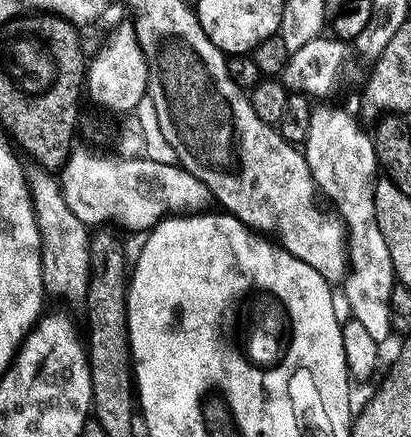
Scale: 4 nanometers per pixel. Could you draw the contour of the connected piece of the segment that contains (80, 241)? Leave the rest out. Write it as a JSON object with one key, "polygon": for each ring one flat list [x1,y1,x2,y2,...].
{"polygon":[[29,166,26,171,28,191,32,195,32,208,36,224,40,229,40,256,42,257,42,281,44,290,56,299,78,299,87,297,88,282,91,279,91,234,87,222,74,217,64,200,60,180,44,167]]}

